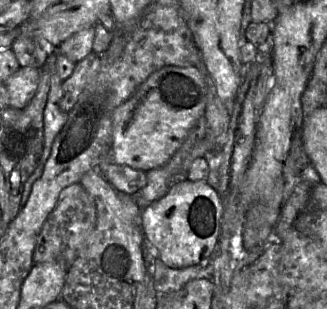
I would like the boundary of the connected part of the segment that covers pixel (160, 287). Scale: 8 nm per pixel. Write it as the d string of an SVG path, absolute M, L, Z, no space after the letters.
M156 259L154 267L154 284L159 293L169 293L183 287L187 282L206 278L212 280L213 269L211 264L207 267L197 265L171 268L166 266L160 259Z

